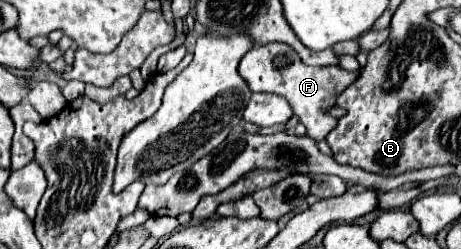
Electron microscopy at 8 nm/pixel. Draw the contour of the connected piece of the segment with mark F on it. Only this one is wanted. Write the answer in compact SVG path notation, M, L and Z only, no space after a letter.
M266 44L256 46L250 50L242 62L240 62L240 76L248 82L252 92L272 92L284 96L298 120L306 126L308 136L314 140L324 140L328 132L336 126L336 118L328 114L330 108L334 108L336 98L342 94L342 90L354 82L358 72L346 72L340 66L306 66L296 50L292 50L288 44Z

